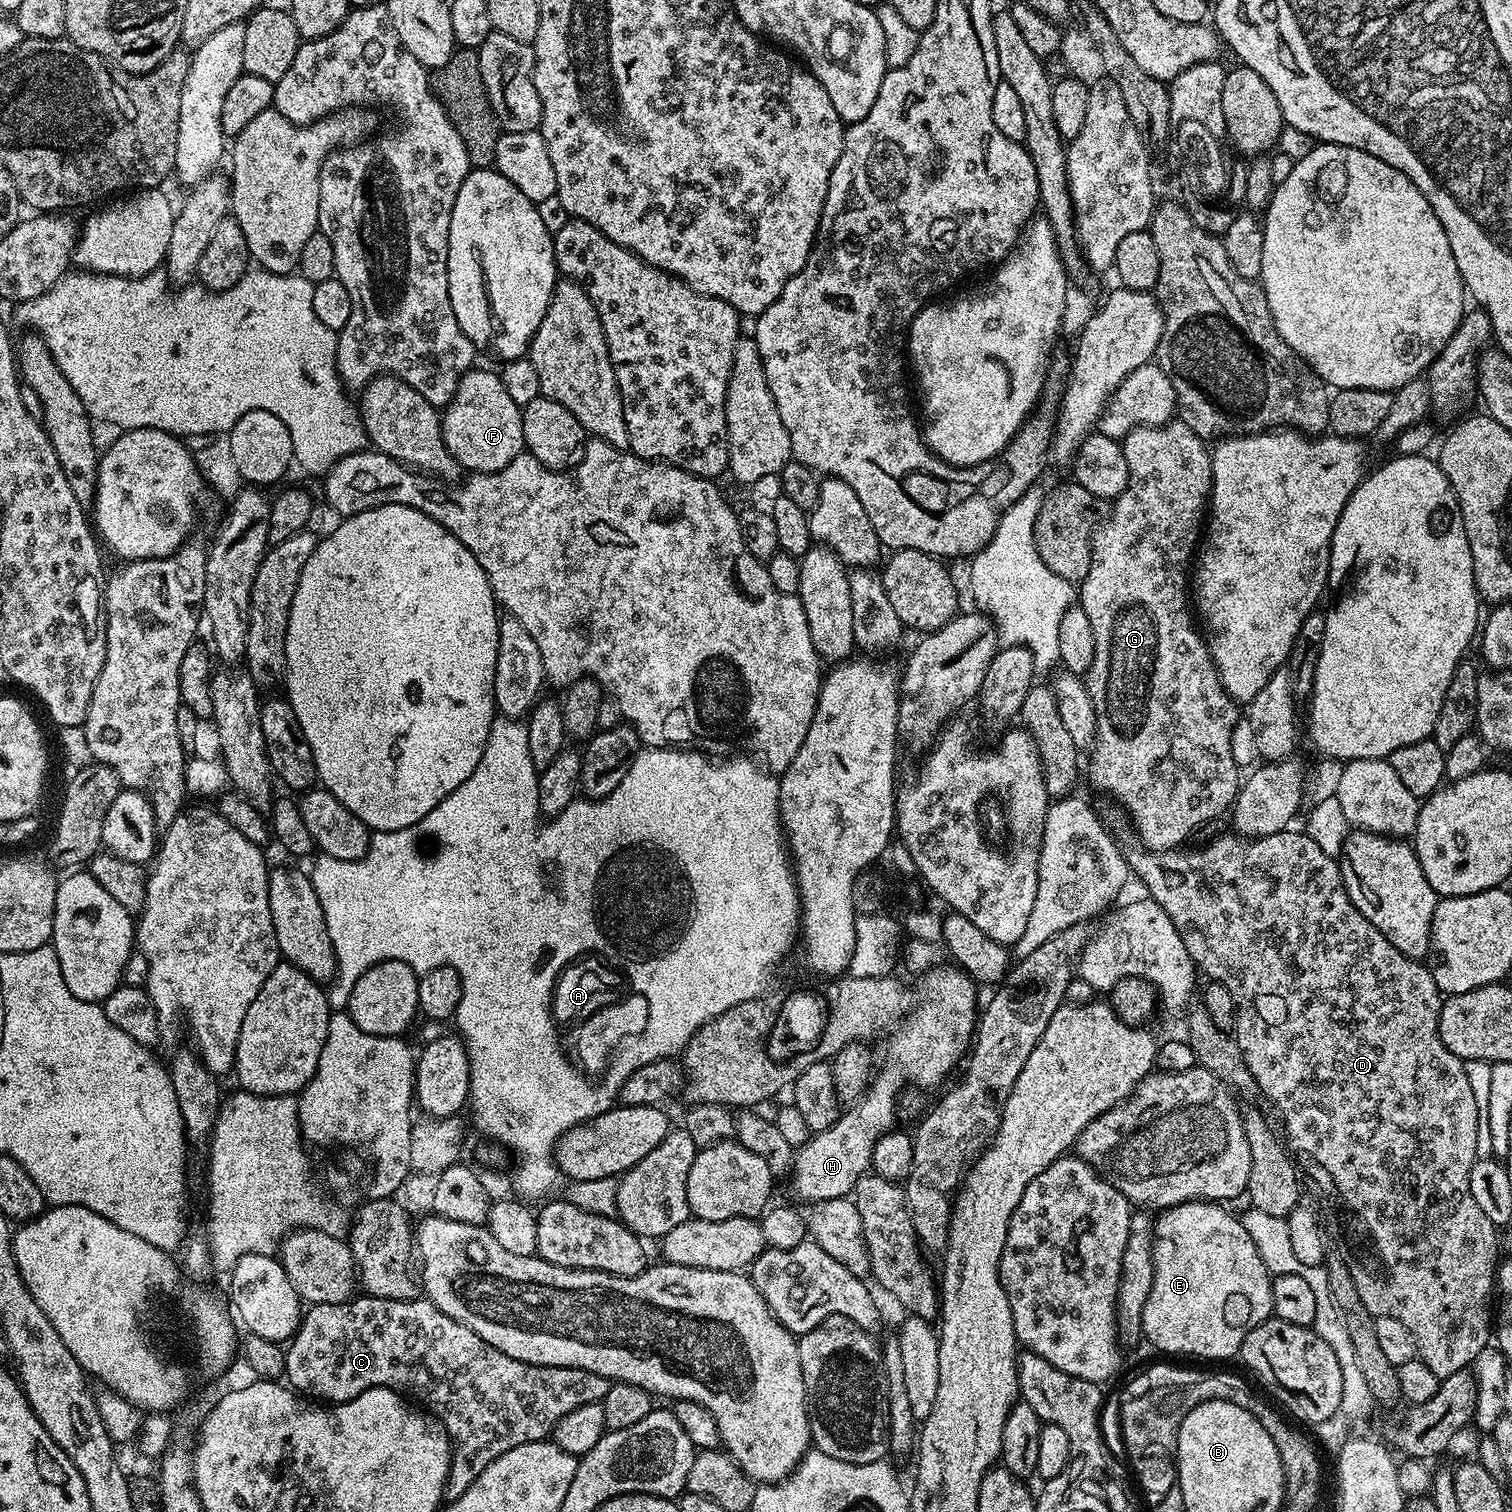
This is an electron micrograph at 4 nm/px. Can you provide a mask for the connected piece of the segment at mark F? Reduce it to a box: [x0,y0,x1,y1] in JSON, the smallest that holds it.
[440,367,525,473]

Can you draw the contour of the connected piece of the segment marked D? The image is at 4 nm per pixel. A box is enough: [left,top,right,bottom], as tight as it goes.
[1118,830,1501,1378]

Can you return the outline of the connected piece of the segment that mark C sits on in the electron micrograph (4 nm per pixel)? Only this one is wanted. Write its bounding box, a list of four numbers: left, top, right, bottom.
[284,1294,610,1500]

